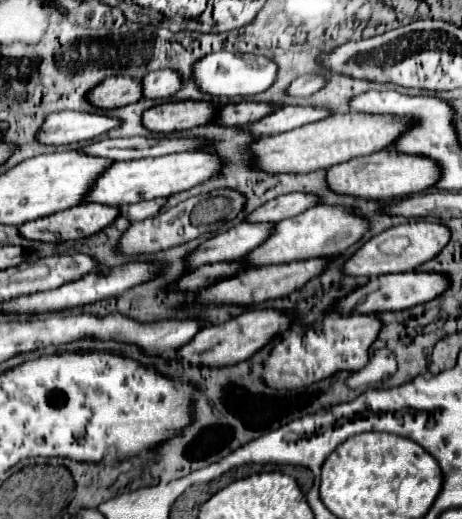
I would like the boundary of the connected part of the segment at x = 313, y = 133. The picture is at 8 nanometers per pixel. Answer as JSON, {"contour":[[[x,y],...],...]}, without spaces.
{"contour":[[[348,112],[348,114],[334,114],[322,122],[306,124],[302,128],[294,128],[290,132],[278,136],[266,136],[254,142],[252,152],[256,154],[256,162],[266,172],[312,172],[318,168],[332,168],[352,158],[376,154],[406,134],[410,128],[416,126],[412,116],[394,116],[394,114],[362,114],[362,112]]]}

